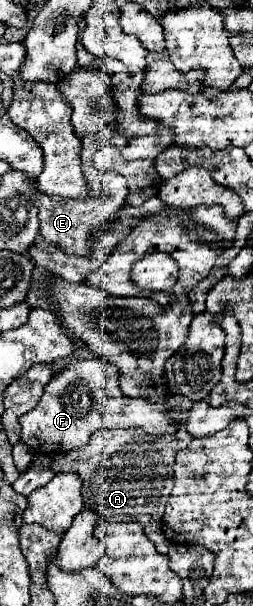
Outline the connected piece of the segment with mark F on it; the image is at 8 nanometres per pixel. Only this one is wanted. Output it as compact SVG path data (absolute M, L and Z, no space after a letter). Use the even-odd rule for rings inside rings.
M85 358L85 360L73 360L69 362L61 372L57 372L51 382L45 386L45 392L39 400L39 404L23 414L19 418L19 424L23 428L21 442L25 442L33 452L69 452L73 448L85 446L93 432L105 430L105 428L143 428L153 436L165 434L169 430L169 414L167 414L167 402L149 404L141 398L127 398L119 388L119 368L101 360L101 358Z

